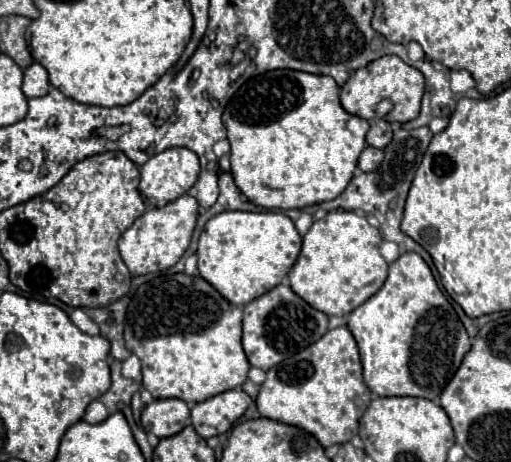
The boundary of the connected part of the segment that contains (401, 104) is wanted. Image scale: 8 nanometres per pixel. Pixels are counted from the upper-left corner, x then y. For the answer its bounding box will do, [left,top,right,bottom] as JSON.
[341,56,425,122]

